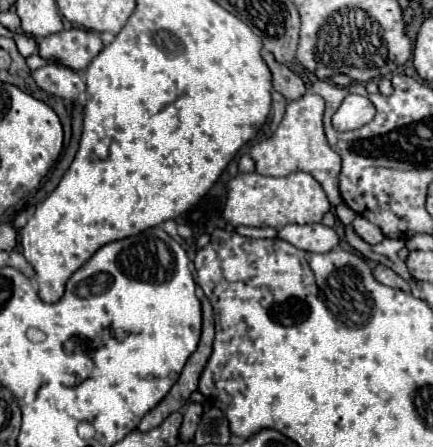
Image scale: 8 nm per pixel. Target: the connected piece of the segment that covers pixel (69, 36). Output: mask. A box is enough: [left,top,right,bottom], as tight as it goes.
[38,27,104,71]

